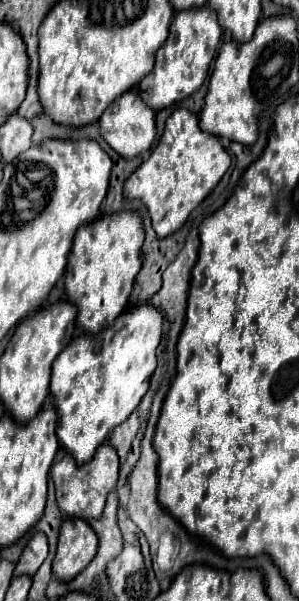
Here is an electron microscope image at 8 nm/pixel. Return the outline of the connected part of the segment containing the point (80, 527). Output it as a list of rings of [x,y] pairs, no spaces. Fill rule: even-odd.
[[[76,517],[64,519],[58,537],[58,551],[52,563],[52,573],[60,581],[76,577],[96,555],[98,537],[94,529]]]

